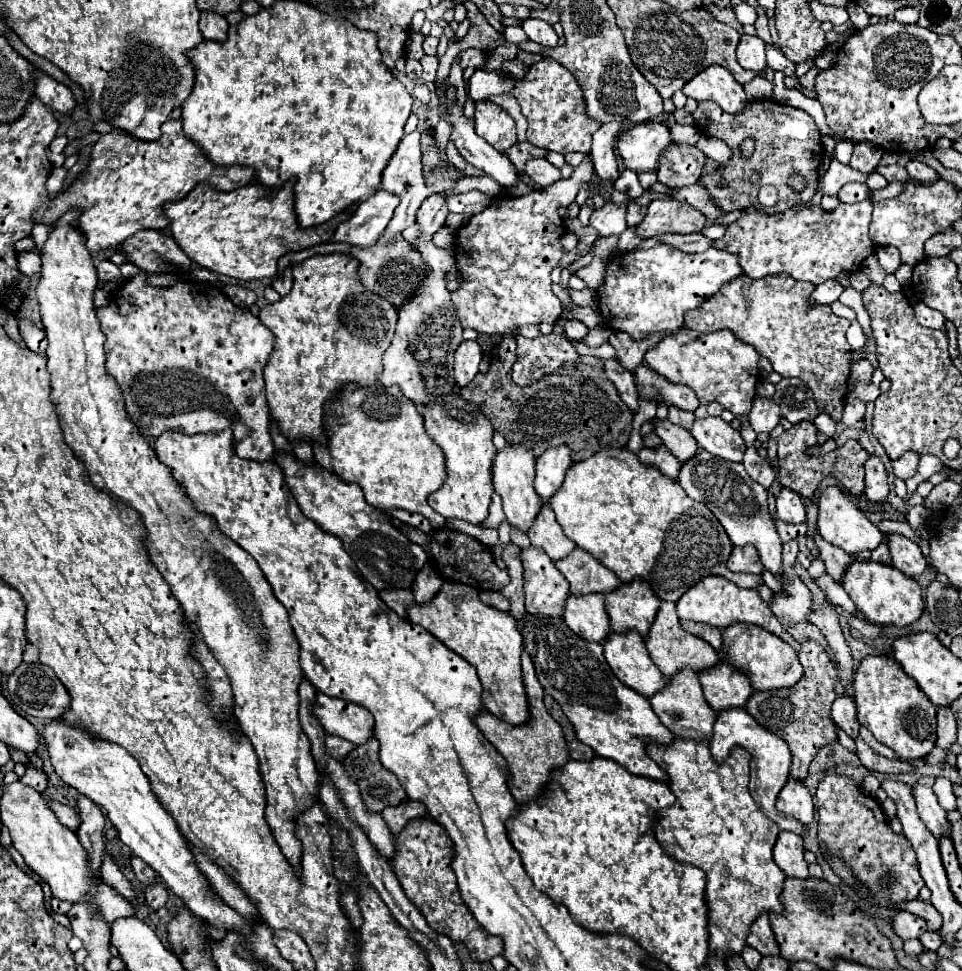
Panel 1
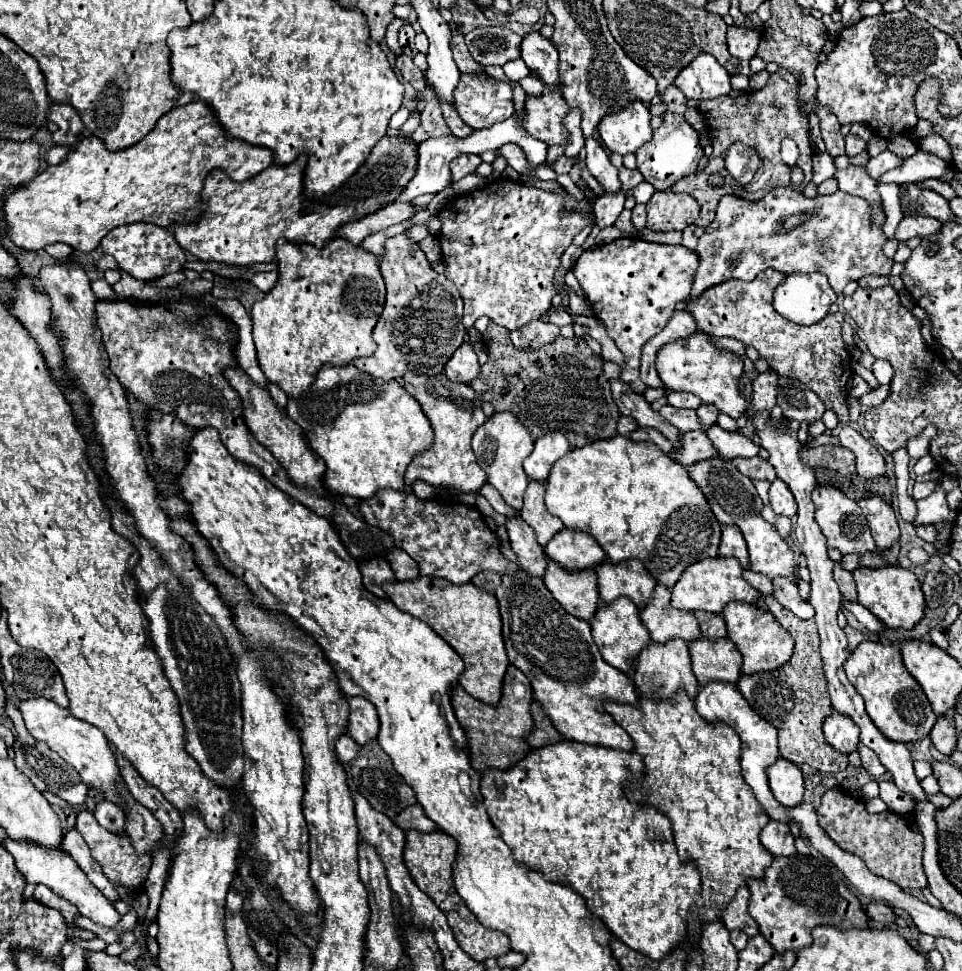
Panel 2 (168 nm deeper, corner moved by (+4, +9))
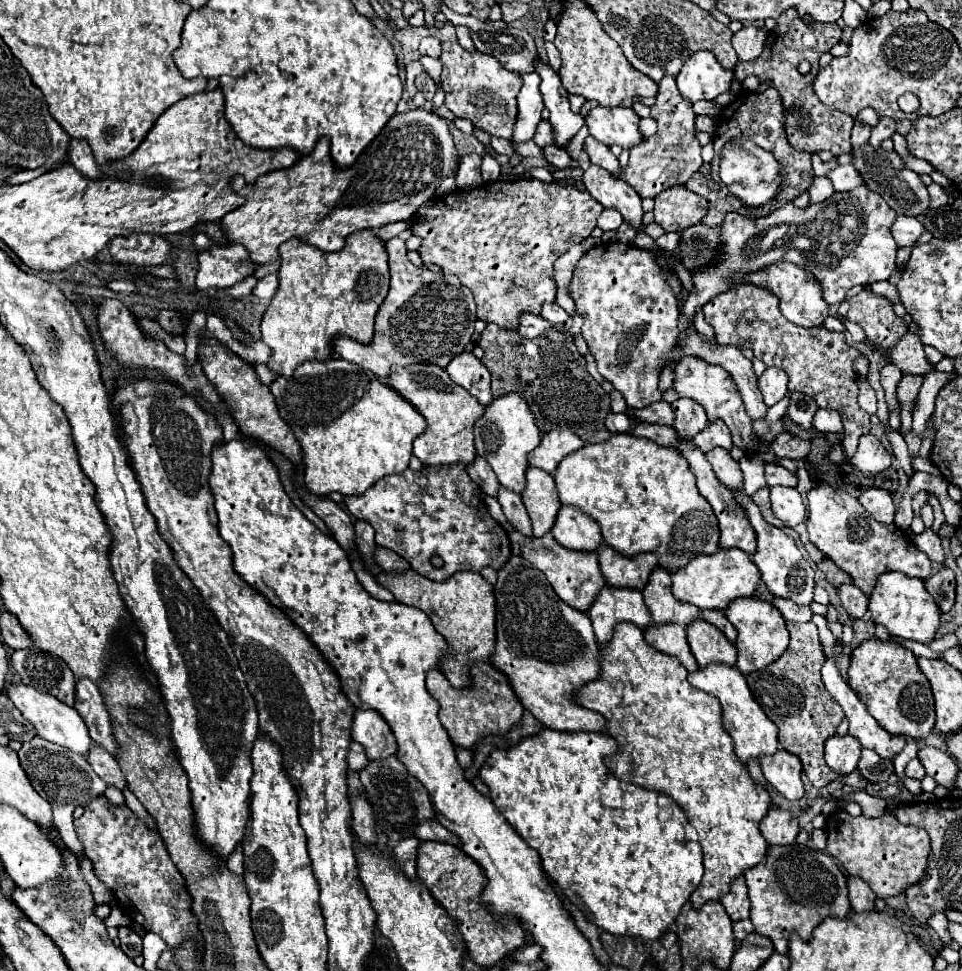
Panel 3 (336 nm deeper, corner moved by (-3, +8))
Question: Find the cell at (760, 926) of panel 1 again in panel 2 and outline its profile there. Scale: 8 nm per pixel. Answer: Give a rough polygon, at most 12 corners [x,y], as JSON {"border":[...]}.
{"border":[[738,888],[722,912],[728,930],[744,930],[752,938],[758,926],[748,914],[750,890]]}

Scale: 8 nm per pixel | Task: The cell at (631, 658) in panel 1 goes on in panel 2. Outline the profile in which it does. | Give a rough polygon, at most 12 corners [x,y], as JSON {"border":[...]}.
{"border":[[632,600],[590,620],[602,658],[632,674],[650,642]]}

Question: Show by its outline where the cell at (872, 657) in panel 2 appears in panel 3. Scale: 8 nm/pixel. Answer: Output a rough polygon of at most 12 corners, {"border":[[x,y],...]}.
{"border":[[863,641],[849,685],[891,735],[925,739],[935,703],[915,655]]}

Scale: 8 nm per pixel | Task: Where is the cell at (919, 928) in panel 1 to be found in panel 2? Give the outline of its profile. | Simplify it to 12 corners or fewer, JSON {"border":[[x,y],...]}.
{"border":[[870,902],[866,914],[870,920],[890,924],[896,920],[892,908],[884,902]]}

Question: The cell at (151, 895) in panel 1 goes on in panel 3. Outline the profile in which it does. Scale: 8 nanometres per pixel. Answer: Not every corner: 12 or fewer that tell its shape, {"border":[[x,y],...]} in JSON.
{"border":[[93,745],[87,761],[119,791],[127,789],[123,771],[111,753]]}

